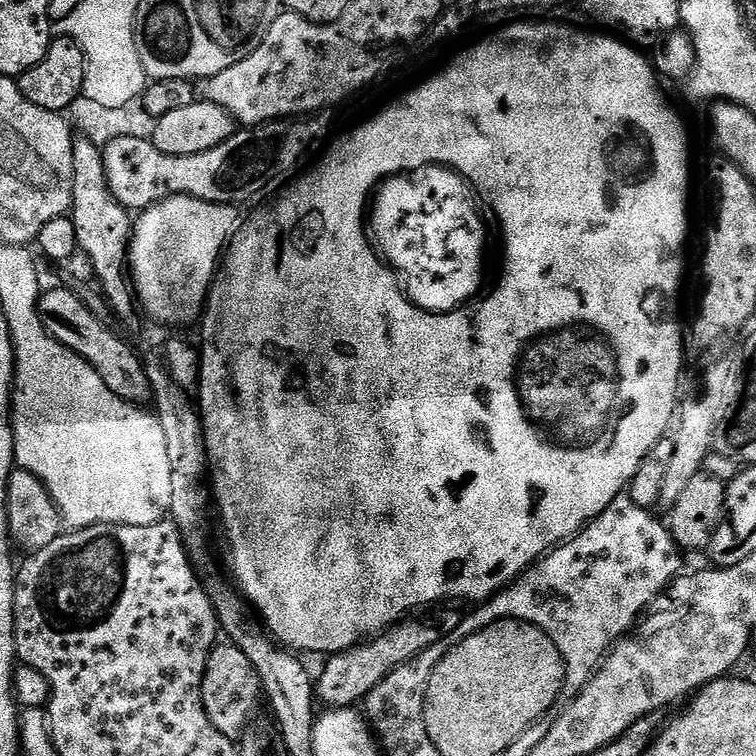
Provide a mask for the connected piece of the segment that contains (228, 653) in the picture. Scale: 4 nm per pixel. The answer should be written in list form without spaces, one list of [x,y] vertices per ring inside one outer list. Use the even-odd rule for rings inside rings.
[[[224,642],[221,648],[220,645],[213,647],[209,652],[204,674],[200,678],[198,695],[206,718],[212,723],[214,730],[229,738],[239,737],[249,727],[256,707],[262,704],[260,680],[252,669],[252,664],[239,648],[228,642]]]

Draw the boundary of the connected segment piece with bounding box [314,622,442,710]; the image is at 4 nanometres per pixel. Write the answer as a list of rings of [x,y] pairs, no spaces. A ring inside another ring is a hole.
[[[397,622],[384,629],[383,632],[359,643],[355,644],[347,652],[338,652],[327,657],[328,665],[317,675],[314,680],[314,696],[317,701],[324,703],[325,709],[334,708],[350,708],[359,705],[370,694],[370,690],[374,690],[374,686],[378,686],[378,682],[382,682],[382,678],[386,678],[386,674],[390,674],[398,666],[402,666],[406,662],[410,662],[414,658],[418,658],[418,654],[422,654],[422,650],[426,650],[430,646],[434,646],[434,642],[438,642],[442,635],[441,629],[436,629],[432,624],[404,624],[408,622]]]

